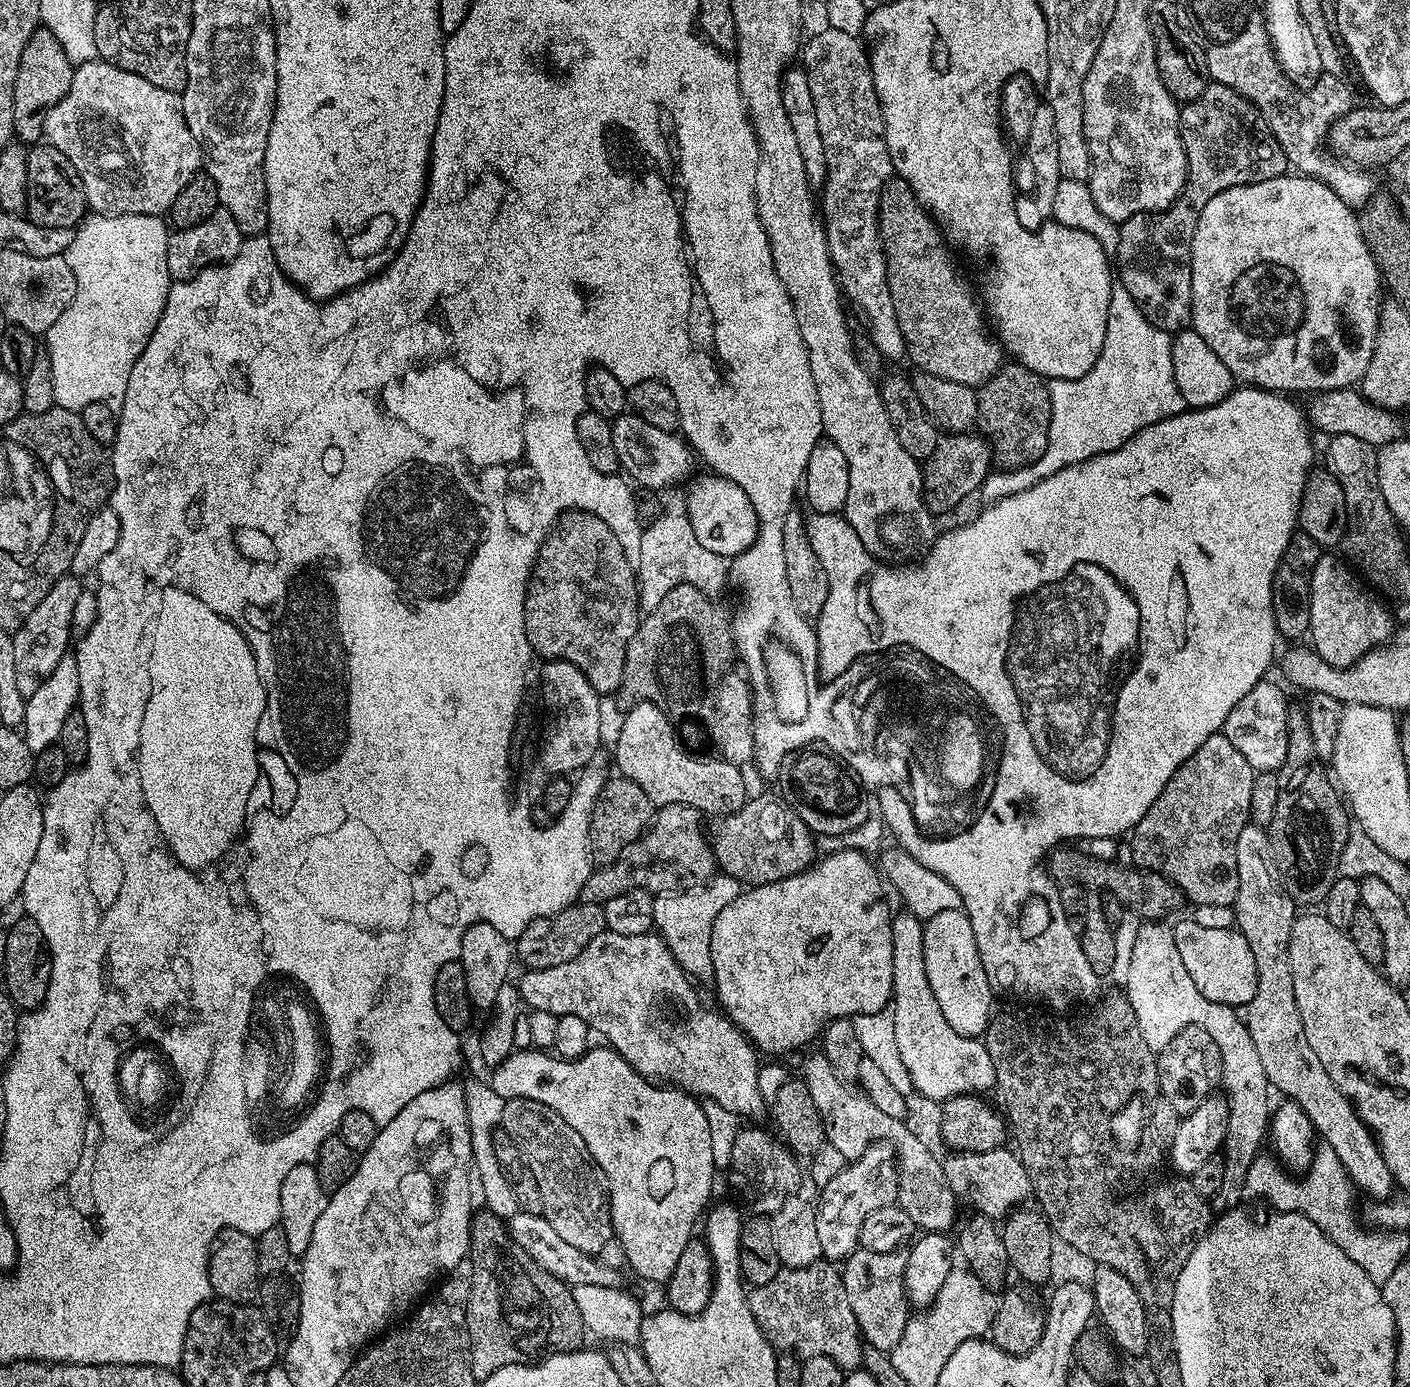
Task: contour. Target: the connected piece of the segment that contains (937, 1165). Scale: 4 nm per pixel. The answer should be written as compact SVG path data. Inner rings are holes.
M816 1050L813 1056L805 1058L802 1079L810 1090L810 1098L814 1098L814 1106L818 1106L818 1114L824 1123L826 1143L834 1146L847 1162L860 1159L869 1145L877 1142L891 1144L895 1149L899 1168L899 1207L903 1208L917 1229L924 1232L951 1233L957 1223L958 1201L946 1182L941 1157L931 1153L907 1129L904 1120L890 1118L890 1114L878 1110L878 1106L874 1106L874 1102L867 1100L851 1083L840 1080L838 1074L834 1074L834 1066L830 1066L830 1062L824 1057L823 1051Z

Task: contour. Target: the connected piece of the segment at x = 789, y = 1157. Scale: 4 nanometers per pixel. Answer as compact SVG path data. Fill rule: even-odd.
M741 1127L738 1138L734 1138L734 1154L730 1165L730 1172L736 1175L745 1198L752 1203L751 1211L767 1217L771 1217L778 1206L786 1202L786 1198L799 1192L802 1187L797 1157L769 1132L763 1132L760 1128Z

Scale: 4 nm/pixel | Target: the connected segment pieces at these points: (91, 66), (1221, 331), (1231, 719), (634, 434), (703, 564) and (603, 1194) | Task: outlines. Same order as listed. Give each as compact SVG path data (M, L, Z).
M99 58L88 60L85 64L75 65L70 90L66 90L62 102L58 102L53 108L50 108L47 115L44 116L44 136L47 143L62 150L62 154L66 154L66 158L70 158L70 162L74 162L74 170L78 170L78 178L82 178L82 186L86 190L89 209L93 213L105 216L142 214L143 216L163 217L171 209L174 198L178 198L178 194L182 194L182 186L186 186L186 182L190 182L190 178L194 178L194 174L201 171L202 168L200 143L196 140L196 135L192 133L191 126L186 122L181 97L170 90L162 90L162 86L154 86L154 82L146 82L146 78L142 78L130 70L122 70Z
M1285 174L1270 178L1266 182L1254 182L1222 190L1206 203L1205 208L1195 217L1194 223L1196 229L1192 238L1191 327L1206 342L1206 346L1210 346L1210 350L1214 350L1218 358L1222 358L1222 362L1237 381L1281 394L1319 394L1359 385L1366 374L1366 366L1370 366L1370 358L1376 345L1382 303L1382 277L1380 268L1372 257L1372 251L1364 241L1357 213L1349 204L1342 202L1342 198L1338 198L1338 194L1330 190L1330 186L1312 176Z
M1261 682L1250 690L1236 703L1234 710L1226 718L1222 729L1222 735L1230 738L1230 743L1237 748L1250 762L1250 766L1256 772L1276 772L1283 766L1283 760L1287 756L1287 716L1290 701L1284 697L1284 692L1276 684Z
M625 414L611 421L613 446L620 460L620 468L631 477L639 487L665 490L676 484L692 468L694 453L689 441L676 432L663 432L658 426L650 426L641 416Z
M665 514L658 522L647 525L642 534L642 558L638 569L638 587L640 589L640 607L645 613L653 612L666 594L674 590L674 586L689 584L698 590L716 598L721 594L724 583L730 580L730 564L727 559L714 550L706 550L702 542L694 535L687 515L671 516Z
M530 1098L506 1100L500 1123L506 1134L517 1144L526 1166L530 1166L535 1180L538 1181L538 1190L542 1194L544 1207L542 1215L548 1221L551 1235L562 1238L577 1250L593 1254L603 1253L603 1248L614 1240L612 1205L608 1198L608 1179L602 1166L594 1162L590 1150L586 1150L586 1142L582 1142L582 1134L578 1134L578 1130L570 1130L567 1122L558 1114L554 1114L550 1106L542 1106L542 1102L534 1102Z

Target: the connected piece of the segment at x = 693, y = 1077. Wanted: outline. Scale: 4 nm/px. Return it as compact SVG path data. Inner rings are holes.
M605 930L582 950L582 954L578 954L578 958L570 958L570 962L562 962L562 966L533 968L523 974L525 976L518 980L518 987L523 1003L529 1009L549 1012L557 1018L582 1018L582 1022L586 1022L595 1035L597 1032L605 1036L608 1039L605 1041L624 1056L630 1067L641 1076L661 1076L664 1079L661 1081L683 1088L697 1098L718 1102L718 1106L730 1110L737 1118L756 1116L763 1108L765 1111L766 1102L762 1098L762 1090L758 1090L758 1074L762 1064L756 1061L757 1049L727 1016L719 1011L711 1012L708 1008L696 1008L700 1000L692 989L693 981L674 958L667 941L659 935L614 934ZM667 996L674 1003L681 1004L686 1011L693 1011L685 1018L684 1024L671 1024L660 1013Z

